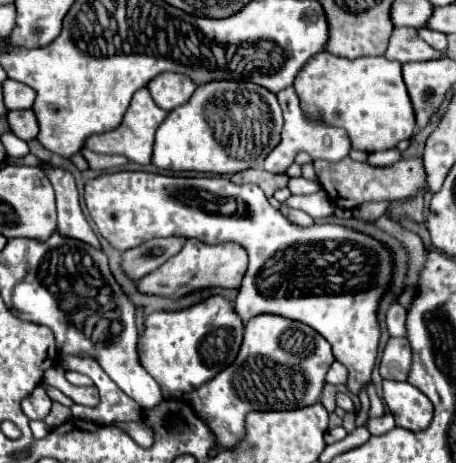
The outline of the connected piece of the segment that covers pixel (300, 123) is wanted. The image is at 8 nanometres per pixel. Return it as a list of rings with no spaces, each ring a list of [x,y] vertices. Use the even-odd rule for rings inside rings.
[[[286,87],[282,89],[278,95],[280,107],[284,111],[284,131],[282,131],[282,141],[278,143],[278,147],[274,147],[270,151],[270,155],[264,161],[264,169],[270,173],[286,173],[286,169],[294,163],[294,157],[304,151],[308,153],[312,159],[326,159],[326,161],[340,161],[344,157],[348,157],[350,153],[350,139],[346,135],[346,131],[342,131],[340,127],[330,127],[326,125],[322,119],[310,119],[306,117],[306,113],[300,109],[300,99],[294,91],[294,87]]]

